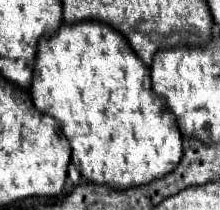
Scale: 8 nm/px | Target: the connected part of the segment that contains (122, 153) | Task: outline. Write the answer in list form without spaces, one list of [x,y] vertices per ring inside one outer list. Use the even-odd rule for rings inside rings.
[[[63,22],[51,36],[43,36],[39,42],[33,64],[31,98],[41,112],[61,122],[61,130],[73,150],[73,162],[85,180],[125,190],[163,178],[179,164],[183,136],[179,136],[175,116],[171,116],[171,112],[163,108],[163,100],[151,92],[149,76],[149,68],[131,50],[129,42],[105,22]]]

